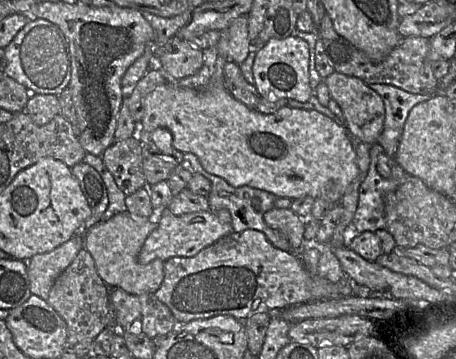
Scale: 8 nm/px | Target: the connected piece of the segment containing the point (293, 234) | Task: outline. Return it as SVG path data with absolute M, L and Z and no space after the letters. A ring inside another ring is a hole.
M273 208L265 212L263 218L270 228L285 235L291 248L291 252L288 253L299 256L299 251L303 249L304 219L290 208Z

